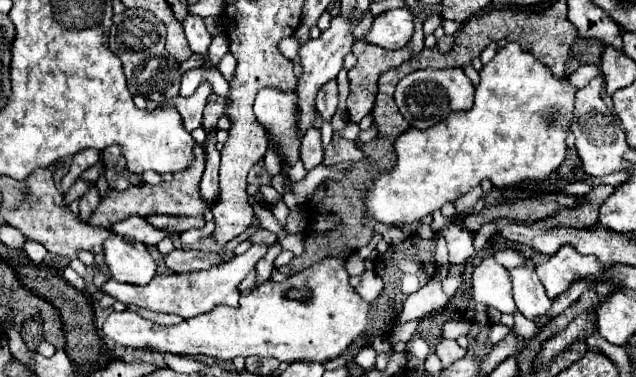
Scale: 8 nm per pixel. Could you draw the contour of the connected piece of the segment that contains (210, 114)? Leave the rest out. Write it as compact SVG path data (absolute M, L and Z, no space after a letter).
M212 92L208 96L208 102L206 102L206 108L204 108L204 122L202 122L202 126L206 130L216 128L216 120L220 116L222 116L222 96L218 96L216 92Z

